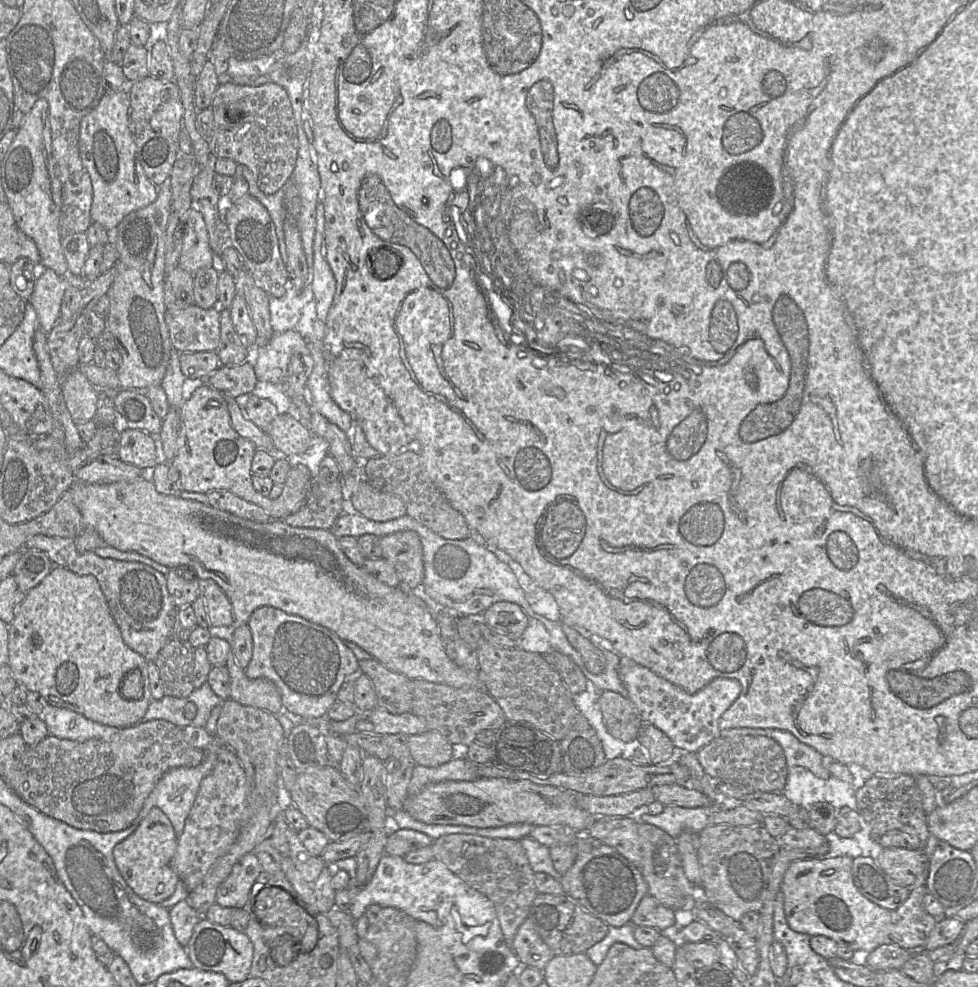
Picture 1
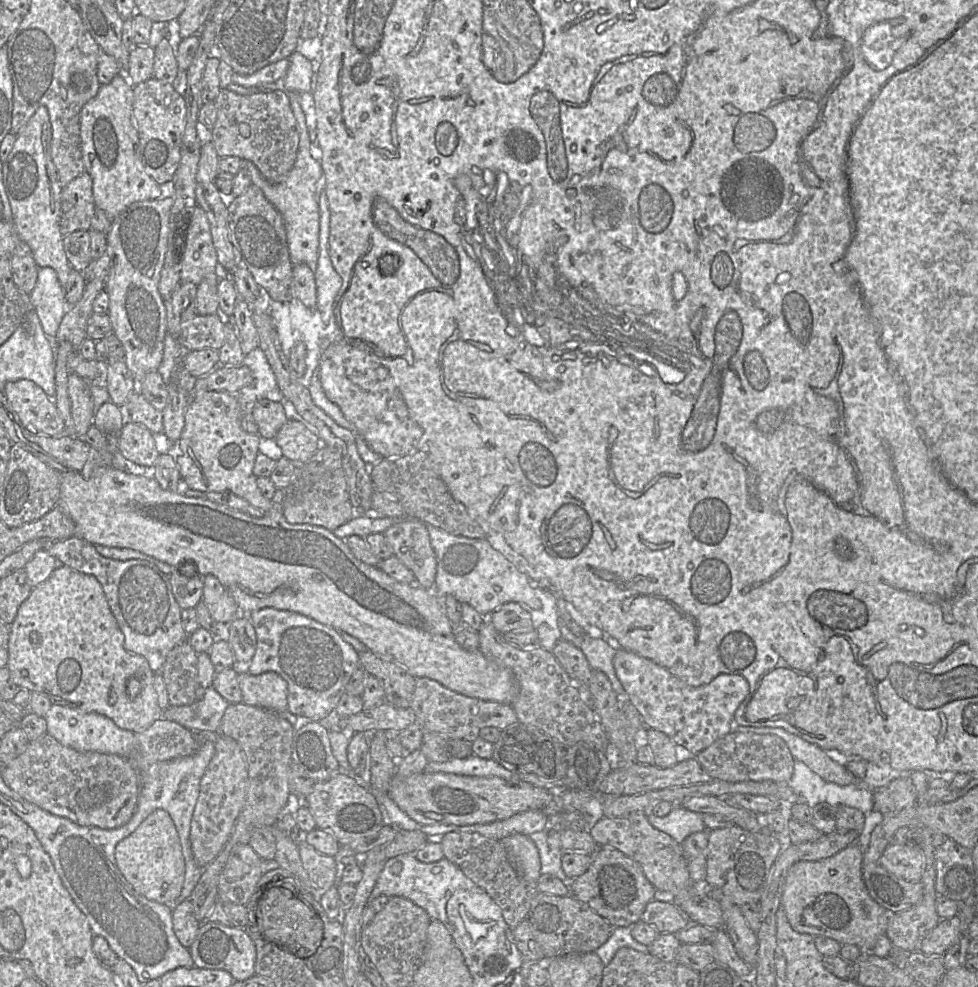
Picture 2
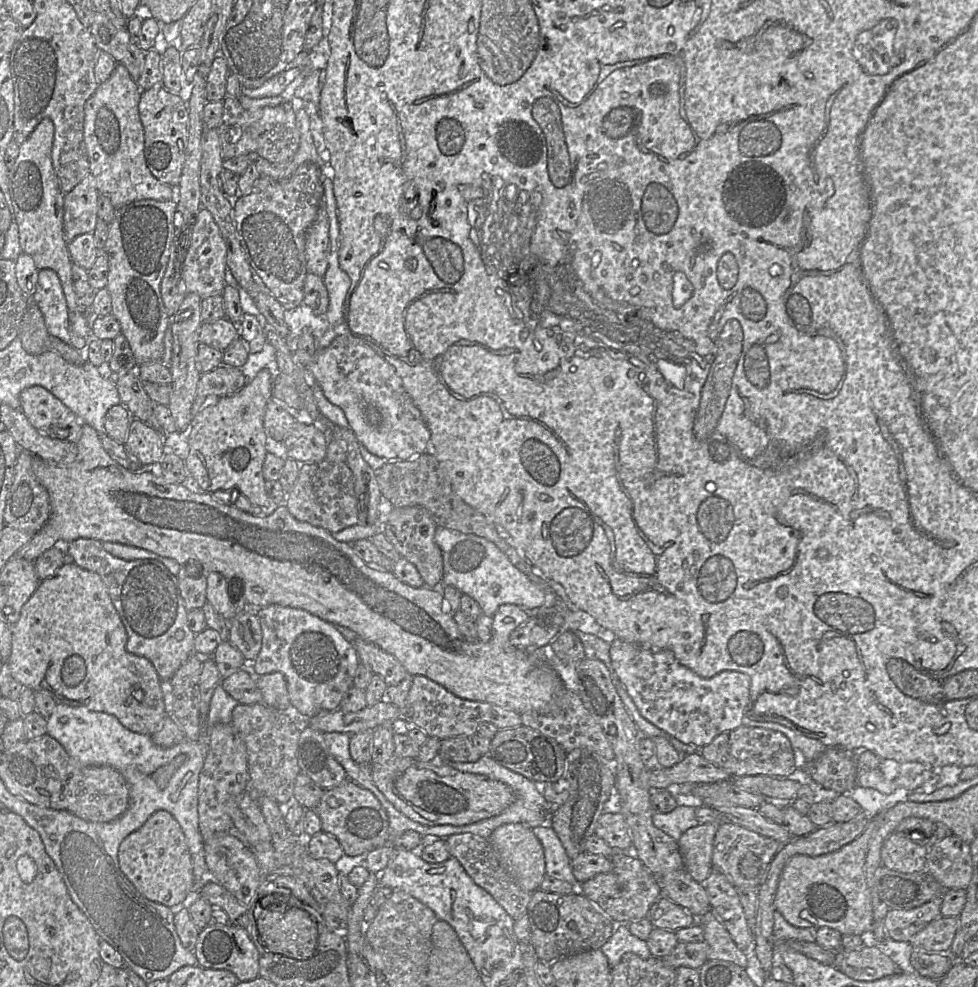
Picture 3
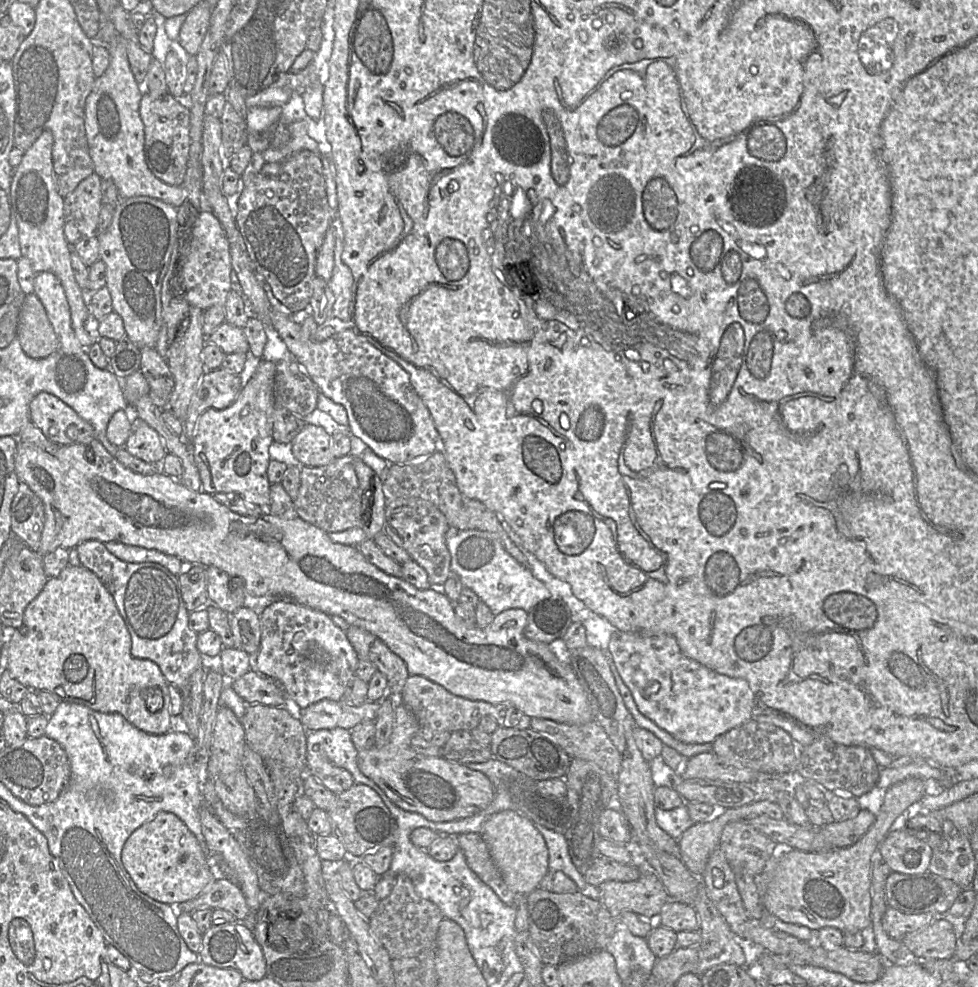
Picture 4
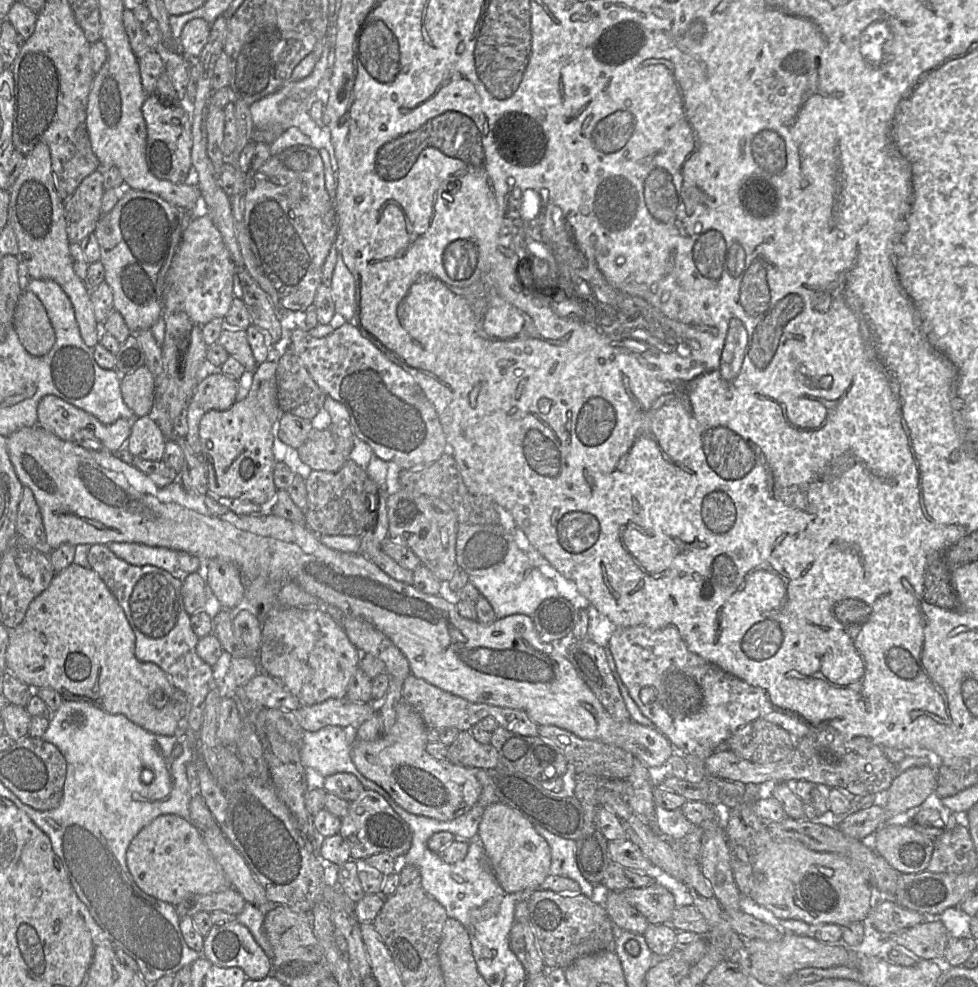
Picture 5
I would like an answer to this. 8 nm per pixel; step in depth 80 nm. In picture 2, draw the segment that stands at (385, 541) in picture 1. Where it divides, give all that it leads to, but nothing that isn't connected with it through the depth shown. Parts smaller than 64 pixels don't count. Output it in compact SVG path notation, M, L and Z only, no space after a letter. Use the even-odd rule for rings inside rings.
M404 518L389 527L384 537L396 556L416 578L416 584L434 588L437 560L424 522Z

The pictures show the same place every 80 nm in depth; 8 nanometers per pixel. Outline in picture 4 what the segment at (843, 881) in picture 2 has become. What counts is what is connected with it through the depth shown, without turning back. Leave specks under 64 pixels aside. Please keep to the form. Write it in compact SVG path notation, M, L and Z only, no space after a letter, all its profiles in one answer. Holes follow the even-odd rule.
M909 778L903 781L897 782L890 786L886 790L885 799L883 805L876 815L875 821L869 830L853 845L845 847L845 848L836 848L830 851L824 852L807 852L794 848L782 849L778 853L776 853L773 857L771 857L766 863L763 871L758 874L763 874L763 879L766 879L766 892L762 898L762 906L767 915L774 916L784 922L797 924L801 926L808 927L814 933L819 931L824 927L834 927L842 931L843 933L847 933L850 931L861 931L864 928L871 925L871 882L870 882L870 873L871 873L871 860L874 852L878 849L879 844L885 838L887 833L891 830L893 824L897 820L897 818L912 804L917 803L921 800L921 798L926 794L926 782L919 778Z

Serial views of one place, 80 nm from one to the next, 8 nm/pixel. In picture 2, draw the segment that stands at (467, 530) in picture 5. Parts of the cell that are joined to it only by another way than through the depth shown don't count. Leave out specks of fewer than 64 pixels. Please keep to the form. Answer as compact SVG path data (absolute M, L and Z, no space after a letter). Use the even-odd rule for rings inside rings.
M430 524L426 526L437 560L434 590L438 595L452 595L458 602L472 606L482 616L489 616L508 602L526 603L531 609L541 608L542 603L530 585L530 579L485 538L455 536Z

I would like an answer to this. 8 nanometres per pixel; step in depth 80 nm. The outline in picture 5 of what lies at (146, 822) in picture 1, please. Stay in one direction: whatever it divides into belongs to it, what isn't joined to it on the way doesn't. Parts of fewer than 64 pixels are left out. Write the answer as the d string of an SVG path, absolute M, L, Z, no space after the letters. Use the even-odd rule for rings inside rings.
M175 814L160 815L143 827L129 844L126 862L143 892L174 906L193 894L231 887L223 869L209 852L202 832L192 822Z

